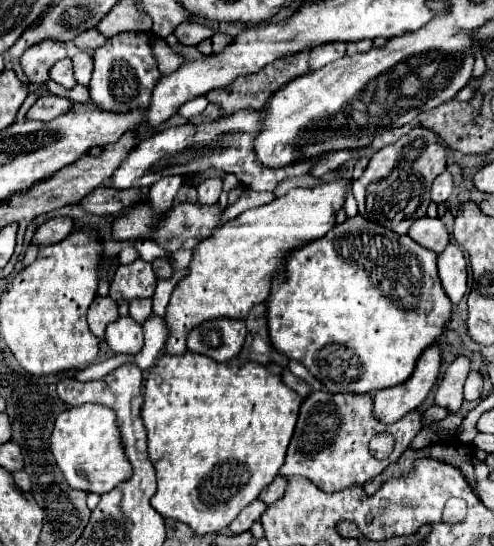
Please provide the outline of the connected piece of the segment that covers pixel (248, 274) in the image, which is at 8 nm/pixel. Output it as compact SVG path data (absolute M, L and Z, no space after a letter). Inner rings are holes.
M348 177L334 181L330 185L318 185L314 189L292 189L284 197L272 203L260 205L256 209L244 211L236 219L220 225L214 235L202 239L194 247L192 261L188 265L188 275L182 277L170 297L166 307L164 323L168 327L168 339L164 345L164 355L186 353L188 333L208 319L244 319L246 317L246 343L240 357L248 361L266 365L278 363L286 367L288 359L274 351L268 341L266 331L266 309L264 303L270 293L270 279L280 265L280 259L294 245L300 247L306 241L320 239L334 227L336 211L344 203L344 193ZM258 305L258 307L256 307Z

